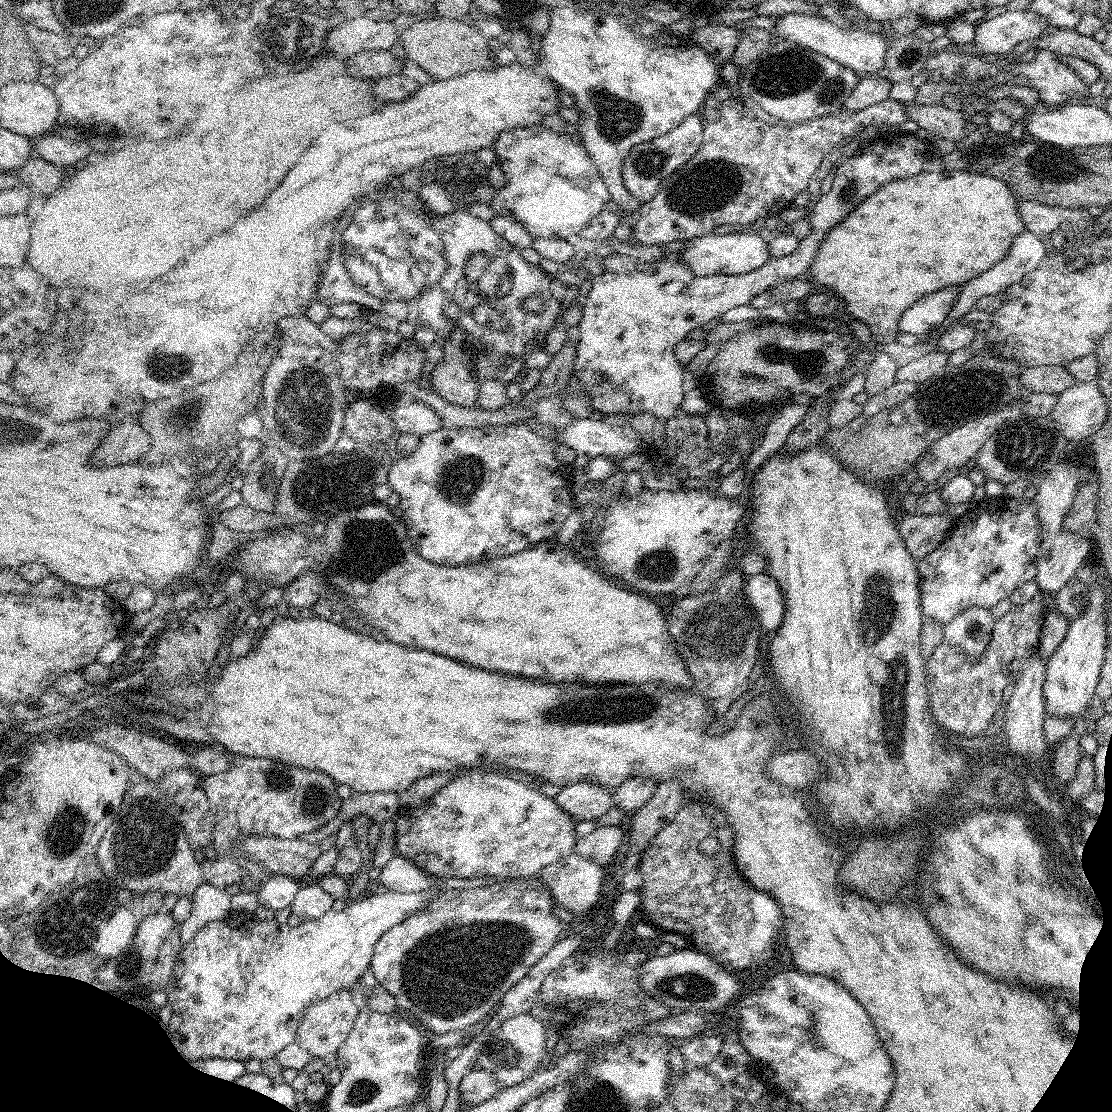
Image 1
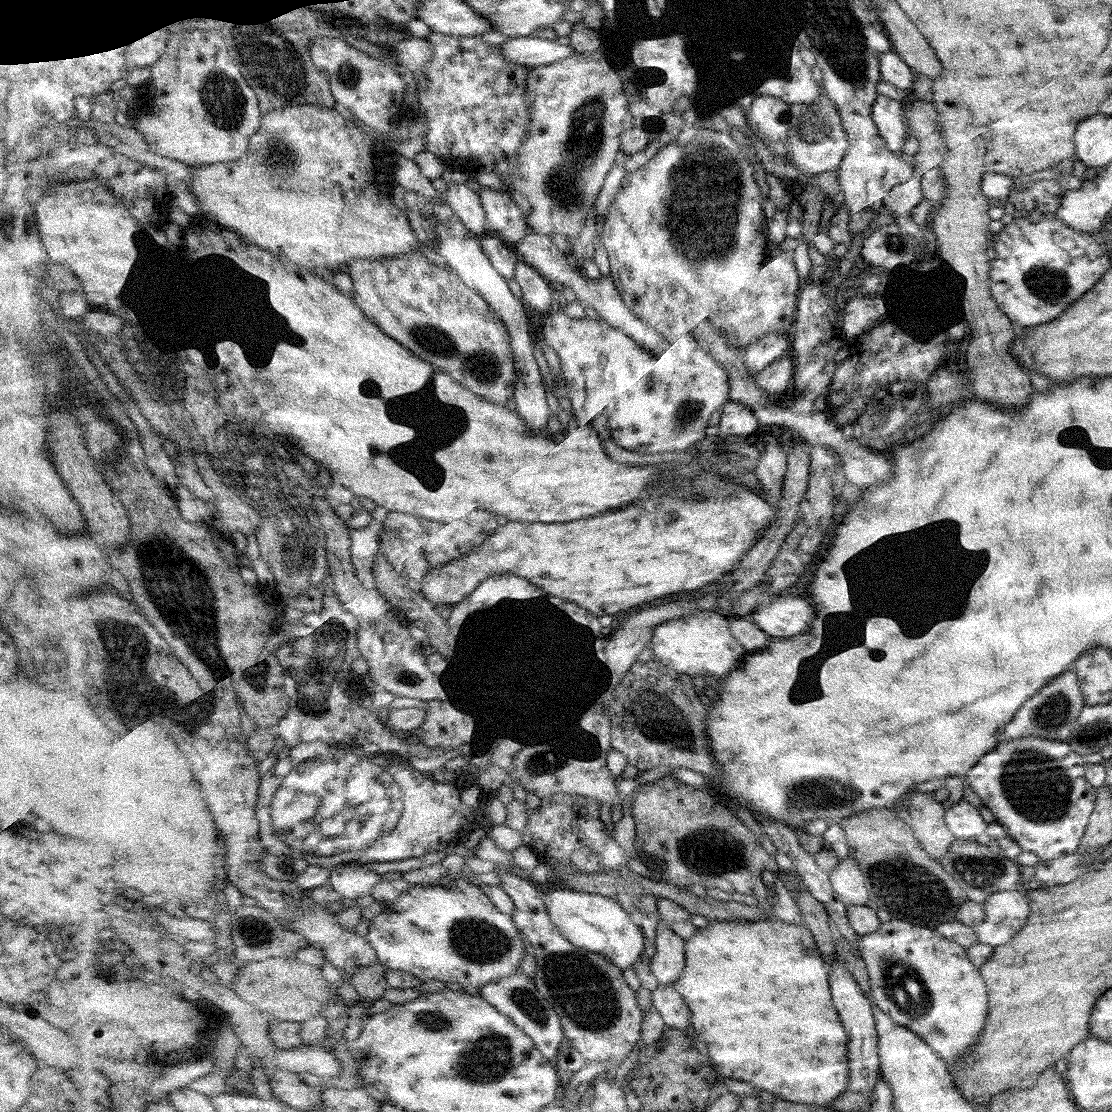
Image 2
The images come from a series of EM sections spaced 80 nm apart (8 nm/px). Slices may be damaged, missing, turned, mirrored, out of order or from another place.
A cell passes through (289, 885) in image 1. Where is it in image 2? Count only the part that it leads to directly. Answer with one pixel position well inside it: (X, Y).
(470, 208)

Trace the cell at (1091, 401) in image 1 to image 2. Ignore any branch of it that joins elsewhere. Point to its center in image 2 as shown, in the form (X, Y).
(1006, 909)

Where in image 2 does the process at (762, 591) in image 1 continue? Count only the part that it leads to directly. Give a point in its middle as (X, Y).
(789, 616)

